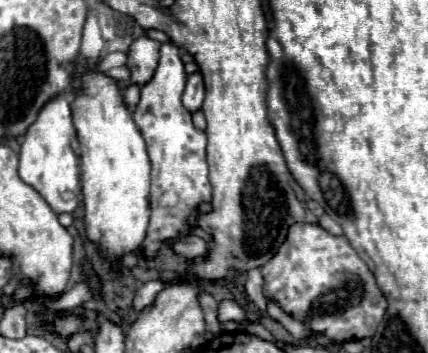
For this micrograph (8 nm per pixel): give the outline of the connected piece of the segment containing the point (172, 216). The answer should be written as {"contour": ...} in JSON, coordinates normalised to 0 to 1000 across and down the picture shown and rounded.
{"contour":[[[383,122],[374,139],[369,195],[332,246],[332,275],[313,309],[313,343],[336,382],[355,462],[355,609],[341,677],[332,688],[332,717],[341,734],[360,734],[383,683],[416,677],[430,660],[435,626],[463,581],[495,569],[481,462],[481,377],[449,354],[449,326],[425,297],[430,241],[435,201],[416,133]]]}

